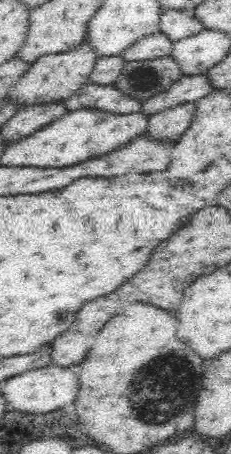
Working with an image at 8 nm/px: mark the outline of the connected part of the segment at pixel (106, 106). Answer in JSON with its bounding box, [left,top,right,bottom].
[63,83,143,114]

